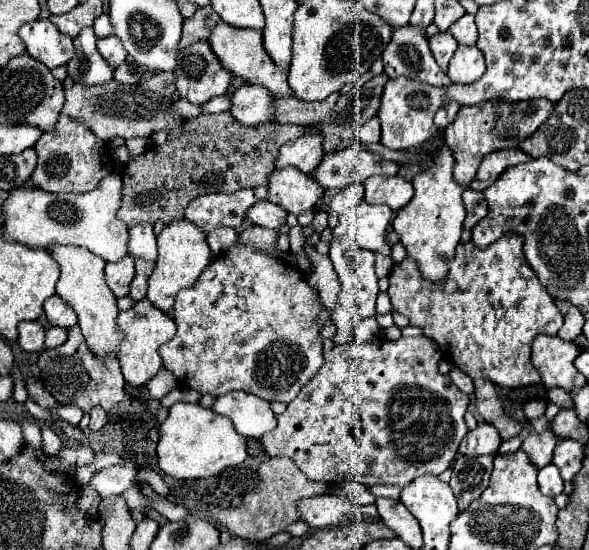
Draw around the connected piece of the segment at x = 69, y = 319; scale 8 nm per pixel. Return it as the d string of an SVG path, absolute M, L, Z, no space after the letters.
M58 295L50 297L46 303L44 303L44 313L46 313L46 319L50 325L56 325L56 327L64 327L64 329L70 329L78 323L76 319L76 313L74 309L62 301Z

